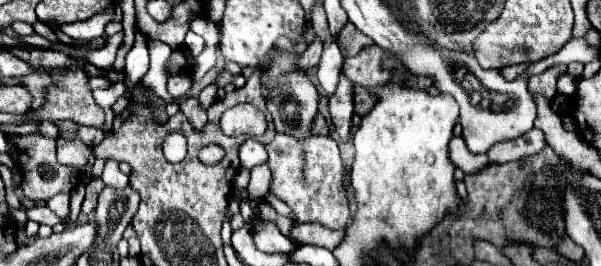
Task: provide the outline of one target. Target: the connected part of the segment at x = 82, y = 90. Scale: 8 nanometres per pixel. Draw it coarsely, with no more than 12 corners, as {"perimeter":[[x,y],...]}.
{"perimeter":[[81,67],[61,69],[45,105],[43,121],[67,119],[103,125],[87,75]]}

